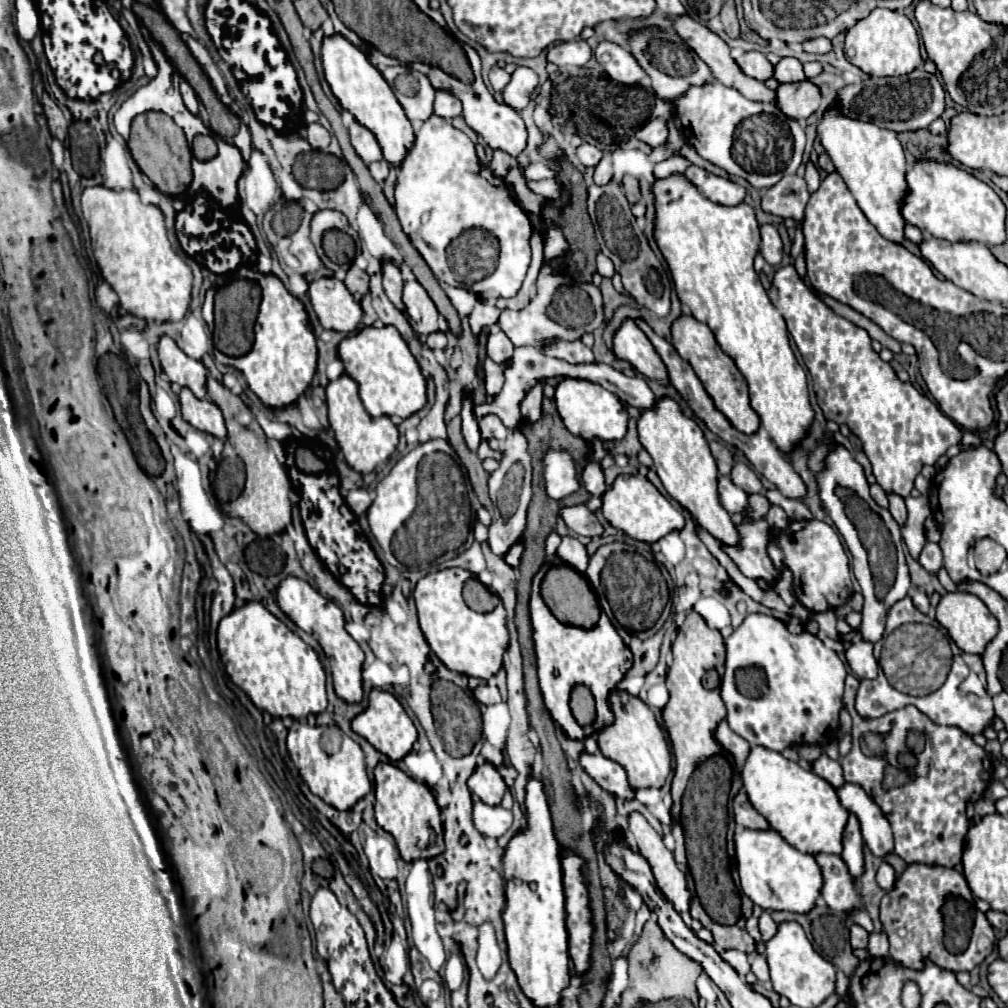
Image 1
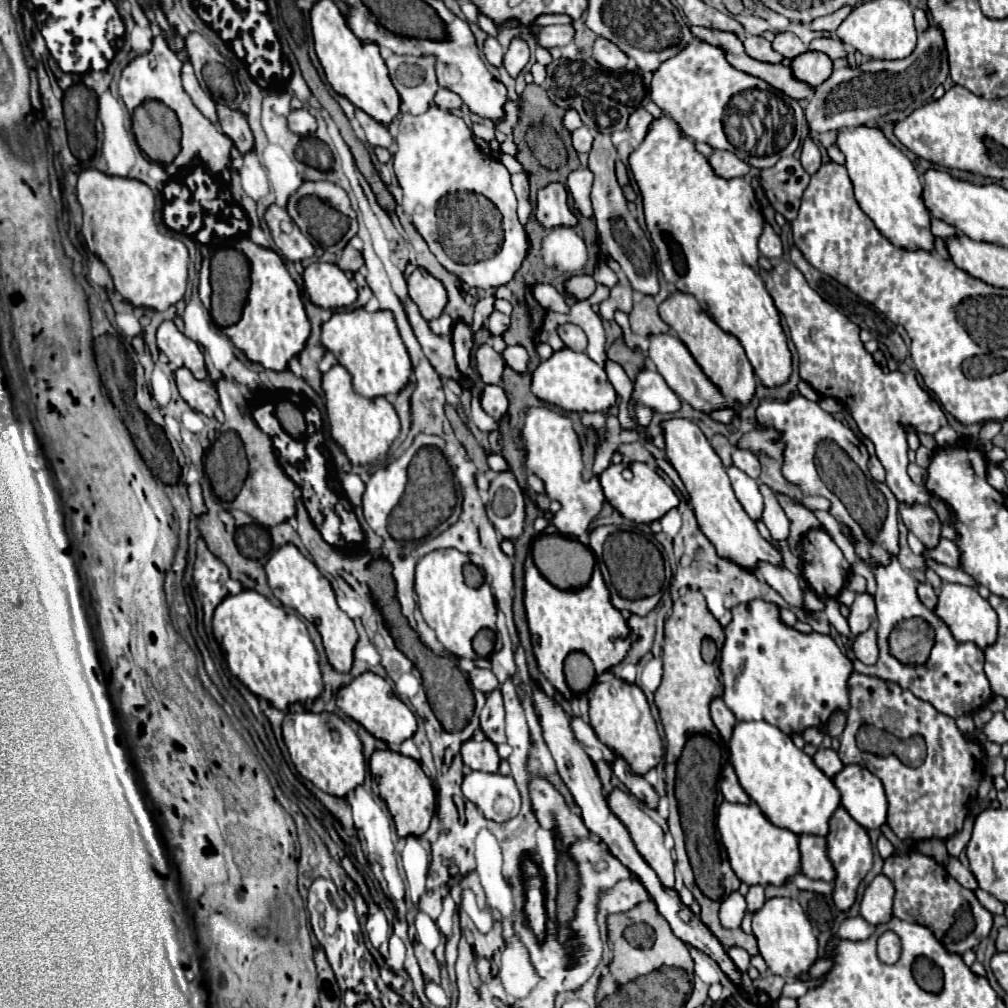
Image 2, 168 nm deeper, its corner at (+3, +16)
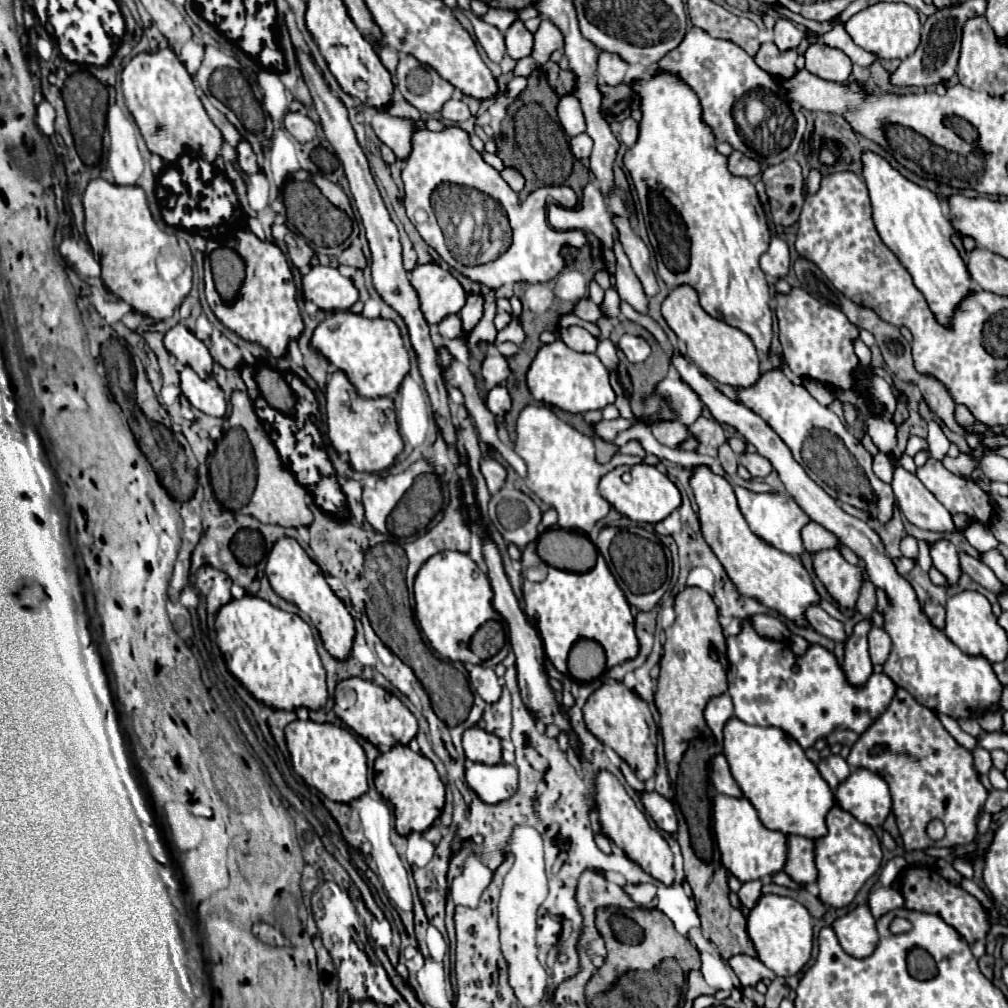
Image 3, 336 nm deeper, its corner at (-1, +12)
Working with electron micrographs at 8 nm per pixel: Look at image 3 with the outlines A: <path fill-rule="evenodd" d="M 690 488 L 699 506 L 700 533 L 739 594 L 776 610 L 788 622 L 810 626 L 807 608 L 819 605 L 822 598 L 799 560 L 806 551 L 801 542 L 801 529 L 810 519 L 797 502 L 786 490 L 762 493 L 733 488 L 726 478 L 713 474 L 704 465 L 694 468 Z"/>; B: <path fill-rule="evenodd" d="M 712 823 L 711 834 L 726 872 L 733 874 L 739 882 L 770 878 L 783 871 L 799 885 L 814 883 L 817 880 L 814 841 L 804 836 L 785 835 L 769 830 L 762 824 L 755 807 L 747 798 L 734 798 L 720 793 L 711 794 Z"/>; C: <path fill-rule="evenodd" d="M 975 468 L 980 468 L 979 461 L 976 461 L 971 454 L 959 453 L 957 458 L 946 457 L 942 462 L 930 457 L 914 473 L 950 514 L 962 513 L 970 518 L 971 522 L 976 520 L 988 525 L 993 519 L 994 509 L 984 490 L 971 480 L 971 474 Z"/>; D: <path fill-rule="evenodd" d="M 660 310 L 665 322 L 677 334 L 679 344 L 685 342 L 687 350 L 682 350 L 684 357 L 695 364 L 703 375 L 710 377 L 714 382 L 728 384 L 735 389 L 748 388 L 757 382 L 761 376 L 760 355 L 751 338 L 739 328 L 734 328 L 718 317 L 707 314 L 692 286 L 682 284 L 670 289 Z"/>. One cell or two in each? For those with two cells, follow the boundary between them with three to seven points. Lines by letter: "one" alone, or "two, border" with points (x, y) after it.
A: two, border (734, 488), (733, 491), (737, 505), (748, 527), (770, 545), (798, 558)
B: two, border (787, 835), (786, 857), (781, 868), (782, 870)
C: two, border (942, 462), (950, 471), (957, 475), (970, 477)
D: one

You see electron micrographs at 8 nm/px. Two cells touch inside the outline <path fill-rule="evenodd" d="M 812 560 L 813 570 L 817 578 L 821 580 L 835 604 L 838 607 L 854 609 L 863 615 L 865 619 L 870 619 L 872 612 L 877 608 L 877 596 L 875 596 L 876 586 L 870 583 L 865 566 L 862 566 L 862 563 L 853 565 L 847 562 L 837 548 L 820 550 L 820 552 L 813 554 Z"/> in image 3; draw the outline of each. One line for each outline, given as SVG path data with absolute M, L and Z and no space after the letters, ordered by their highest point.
M837 548L813 554L813 570L835 604L856 609L861 587L869 581L867 569L847 562Z
M870 581L865 582L861 587L859 599L856 603L856 611L865 617L870 619L872 612L877 608L877 596L875 596L875 588Z

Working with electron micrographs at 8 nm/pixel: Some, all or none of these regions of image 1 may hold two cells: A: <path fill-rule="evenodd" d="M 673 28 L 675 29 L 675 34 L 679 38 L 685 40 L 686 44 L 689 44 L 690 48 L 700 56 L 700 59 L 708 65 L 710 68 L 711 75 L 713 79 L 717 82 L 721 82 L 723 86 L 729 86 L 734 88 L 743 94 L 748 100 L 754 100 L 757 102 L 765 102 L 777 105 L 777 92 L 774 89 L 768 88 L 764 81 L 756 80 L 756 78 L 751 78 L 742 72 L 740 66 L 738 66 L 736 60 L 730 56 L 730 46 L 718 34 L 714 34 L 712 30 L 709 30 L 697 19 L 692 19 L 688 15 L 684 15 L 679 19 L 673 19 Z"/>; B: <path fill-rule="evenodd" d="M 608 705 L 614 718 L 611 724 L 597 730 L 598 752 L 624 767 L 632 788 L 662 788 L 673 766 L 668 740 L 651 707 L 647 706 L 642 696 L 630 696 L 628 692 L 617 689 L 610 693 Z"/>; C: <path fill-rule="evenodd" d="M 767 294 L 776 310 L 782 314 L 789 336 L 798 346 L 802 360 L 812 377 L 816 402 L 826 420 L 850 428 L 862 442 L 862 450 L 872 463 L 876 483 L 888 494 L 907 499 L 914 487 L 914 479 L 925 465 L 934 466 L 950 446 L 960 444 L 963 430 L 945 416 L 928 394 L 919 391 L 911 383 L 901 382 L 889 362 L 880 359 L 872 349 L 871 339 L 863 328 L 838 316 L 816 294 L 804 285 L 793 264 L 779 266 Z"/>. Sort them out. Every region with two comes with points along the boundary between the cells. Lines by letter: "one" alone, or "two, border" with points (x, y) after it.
A: one
B: one
C: one

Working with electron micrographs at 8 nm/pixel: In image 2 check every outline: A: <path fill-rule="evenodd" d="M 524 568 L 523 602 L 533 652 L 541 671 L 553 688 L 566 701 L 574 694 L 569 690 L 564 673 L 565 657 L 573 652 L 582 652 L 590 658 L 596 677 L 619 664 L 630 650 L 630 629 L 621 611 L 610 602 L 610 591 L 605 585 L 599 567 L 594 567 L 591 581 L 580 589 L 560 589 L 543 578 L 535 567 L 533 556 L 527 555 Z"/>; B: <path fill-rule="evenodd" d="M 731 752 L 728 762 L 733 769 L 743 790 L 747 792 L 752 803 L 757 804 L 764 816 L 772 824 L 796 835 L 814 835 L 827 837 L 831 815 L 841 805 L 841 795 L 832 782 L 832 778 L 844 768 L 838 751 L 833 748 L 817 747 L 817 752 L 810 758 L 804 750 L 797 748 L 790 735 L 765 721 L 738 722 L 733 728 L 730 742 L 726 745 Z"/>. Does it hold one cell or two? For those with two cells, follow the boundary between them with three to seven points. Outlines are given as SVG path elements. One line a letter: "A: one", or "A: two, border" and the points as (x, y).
A: one
B: two, border (812, 758), (821, 769), (831, 778)

